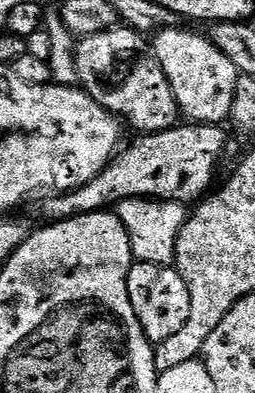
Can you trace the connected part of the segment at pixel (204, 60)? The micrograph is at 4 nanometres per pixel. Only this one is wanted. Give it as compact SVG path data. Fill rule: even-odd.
M179 27L162 28L156 32L156 39L153 40L154 55L160 63L160 67L171 83L176 101L186 116L190 115L190 120L201 125L217 125L229 115L229 103L231 93L227 89L227 73L231 71L233 62L225 51L218 48L216 43L208 36L201 37L189 31L181 31Z

